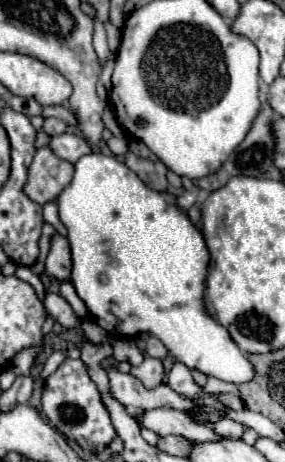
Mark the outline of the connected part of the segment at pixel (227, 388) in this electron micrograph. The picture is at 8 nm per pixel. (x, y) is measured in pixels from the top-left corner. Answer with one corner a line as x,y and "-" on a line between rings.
209,377
207,385
212,392
216,393
234,393
236,391
236,395
240,397
240,391
238,387
231,383
226,383
224,381
220,381
214,377

